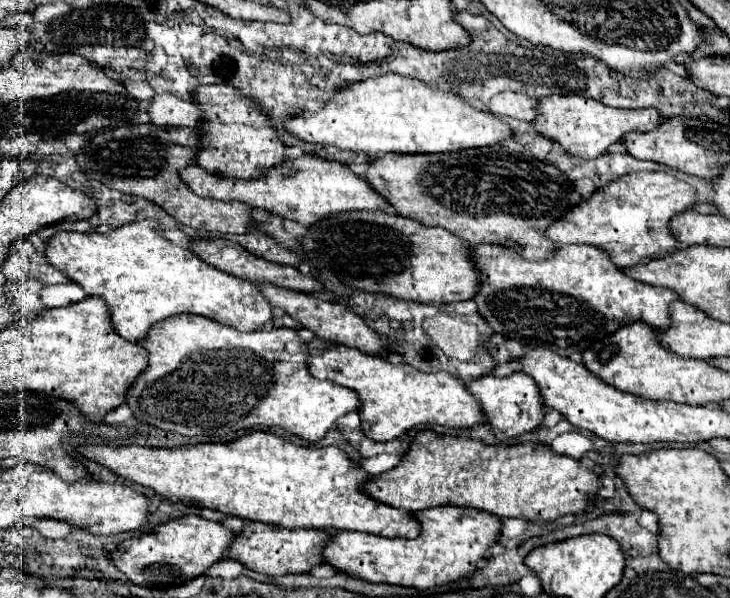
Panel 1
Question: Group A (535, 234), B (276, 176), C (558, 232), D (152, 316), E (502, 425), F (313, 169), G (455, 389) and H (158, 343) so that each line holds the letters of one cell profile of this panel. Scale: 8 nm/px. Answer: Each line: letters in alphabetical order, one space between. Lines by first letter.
A
B F
C
D
E
G
H

